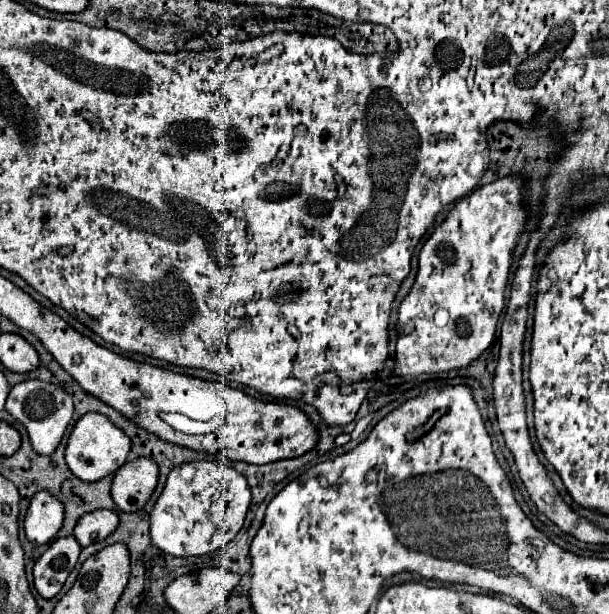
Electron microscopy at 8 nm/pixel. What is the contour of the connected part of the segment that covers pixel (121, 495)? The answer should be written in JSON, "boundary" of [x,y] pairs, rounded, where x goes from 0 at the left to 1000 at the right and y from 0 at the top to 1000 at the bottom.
{"boundary":[[[245,744],[212,748],[192,770],[182,790],[186,816],[199,832],[228,832],[245,816],[258,793],[261,757]]]}

